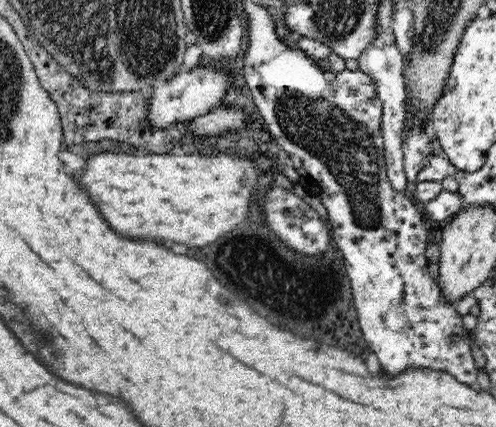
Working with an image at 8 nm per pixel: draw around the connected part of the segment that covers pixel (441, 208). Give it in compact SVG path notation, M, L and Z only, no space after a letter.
M442 190L436 198L422 204L423 218L438 229L452 219L461 210L462 199L459 192Z

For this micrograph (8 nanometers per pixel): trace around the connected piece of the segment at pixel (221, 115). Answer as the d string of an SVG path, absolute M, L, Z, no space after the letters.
M216 107L214 110L206 113L206 116L202 115L196 117L196 120L192 120L190 125L190 134L208 134L208 136L214 136L214 134L222 134L222 132L236 132L244 126L244 120L246 120L246 114L242 110L222 110L222 107Z

